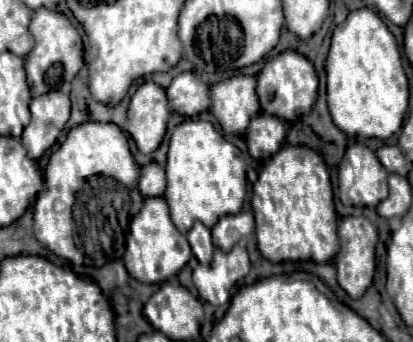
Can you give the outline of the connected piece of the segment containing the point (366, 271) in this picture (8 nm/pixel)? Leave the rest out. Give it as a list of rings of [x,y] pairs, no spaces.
[[[344,217],[338,223],[338,237],[340,237],[340,251],[334,259],[334,265],[338,269],[338,285],[352,299],[360,299],[366,293],[366,289],[372,285],[372,279],[374,279],[374,269],[376,269],[374,251],[376,251],[378,233],[366,217]]]

